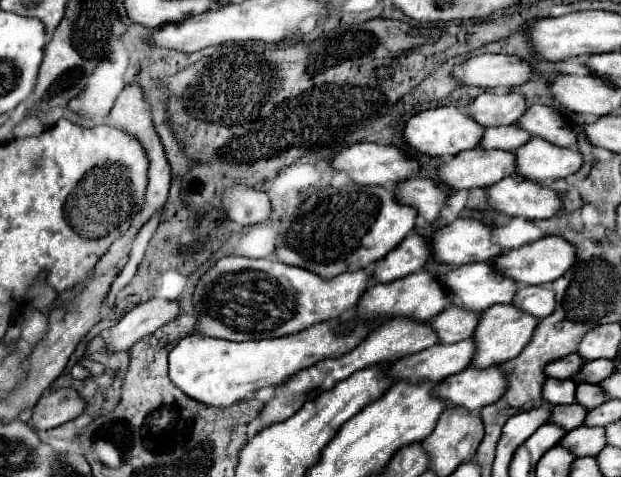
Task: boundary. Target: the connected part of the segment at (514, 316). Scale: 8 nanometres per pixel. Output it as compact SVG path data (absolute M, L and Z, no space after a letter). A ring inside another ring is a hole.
M494 304L488 310L480 314L478 326L472 334L472 340L476 344L470 368L490 368L494 364L508 362L510 358L516 358L522 352L522 346L530 340L530 334L534 332L534 326L538 324L538 318L530 318L530 314L522 314L522 310L516 310L512 304Z

